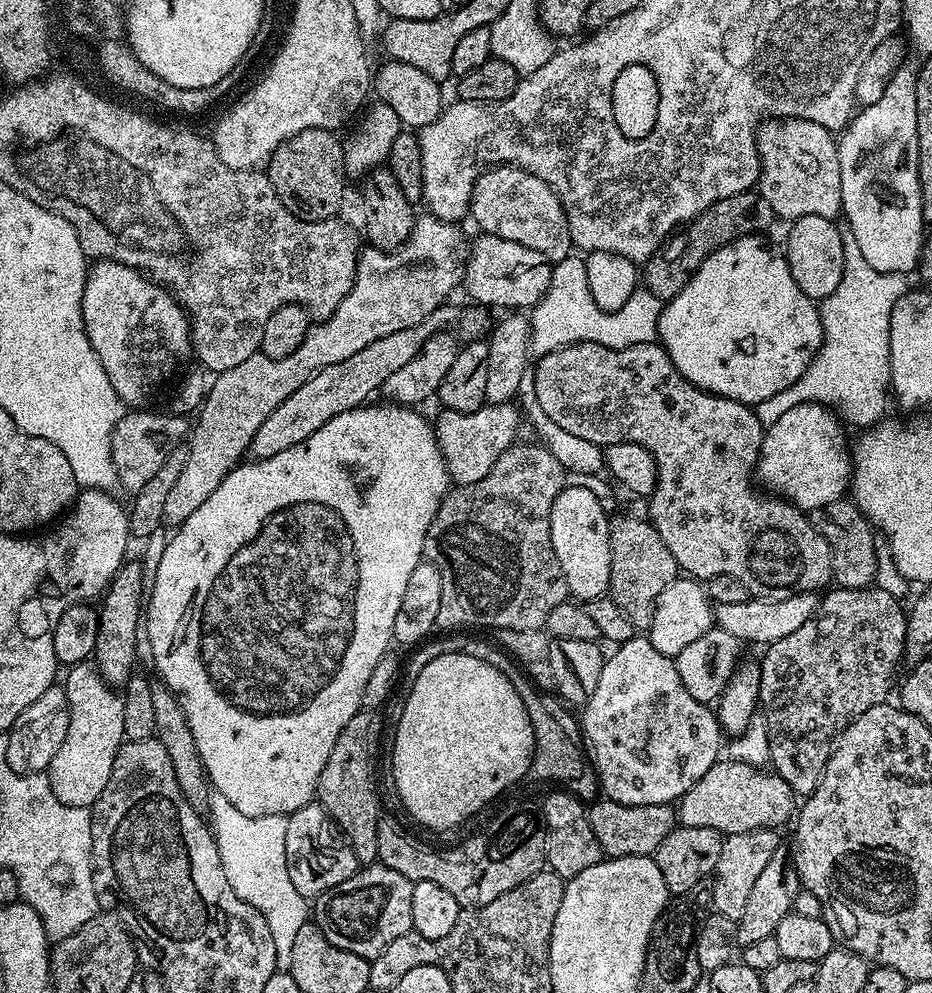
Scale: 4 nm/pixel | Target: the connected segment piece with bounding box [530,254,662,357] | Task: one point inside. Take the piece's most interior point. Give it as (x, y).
(567, 314)

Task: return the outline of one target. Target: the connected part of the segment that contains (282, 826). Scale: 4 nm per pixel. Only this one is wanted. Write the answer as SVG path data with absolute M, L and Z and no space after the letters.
M213 791L208 797L207 813L210 816L210 827L216 838L218 854L222 858L222 870L226 870L226 882L242 898L242 902L250 902L262 918L266 918L266 926L270 926L270 938L274 938L274 950L276 951L277 969L286 970L290 966L290 957L294 950L294 938L298 930L302 930L304 924L310 920L310 904L298 890L294 890L294 882L290 882L290 874L286 870L286 822L288 817L278 814L266 814L265 816L247 816L242 810L234 810L222 794Z

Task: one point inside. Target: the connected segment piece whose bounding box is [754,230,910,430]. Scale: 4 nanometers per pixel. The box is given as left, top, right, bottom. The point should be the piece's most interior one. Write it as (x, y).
(851, 374)

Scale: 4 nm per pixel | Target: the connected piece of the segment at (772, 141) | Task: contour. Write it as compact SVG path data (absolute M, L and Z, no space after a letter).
M768 118L756 130L760 155L758 191L781 221L817 216L836 220L841 215L842 170L838 166L838 140L818 122L795 118Z

